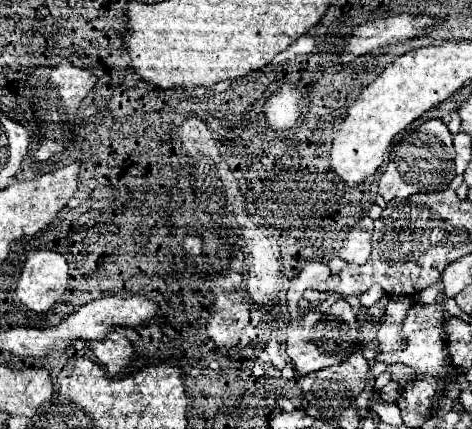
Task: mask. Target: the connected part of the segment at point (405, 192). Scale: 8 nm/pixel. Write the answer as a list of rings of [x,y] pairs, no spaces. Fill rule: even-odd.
[[[432,118],[414,130],[402,130],[394,138],[394,144],[390,146],[386,170],[378,180],[378,194],[386,202],[390,202],[396,196],[406,198],[418,192],[438,192],[438,190],[446,190],[454,176],[456,170],[454,170],[452,134],[442,120]]]

